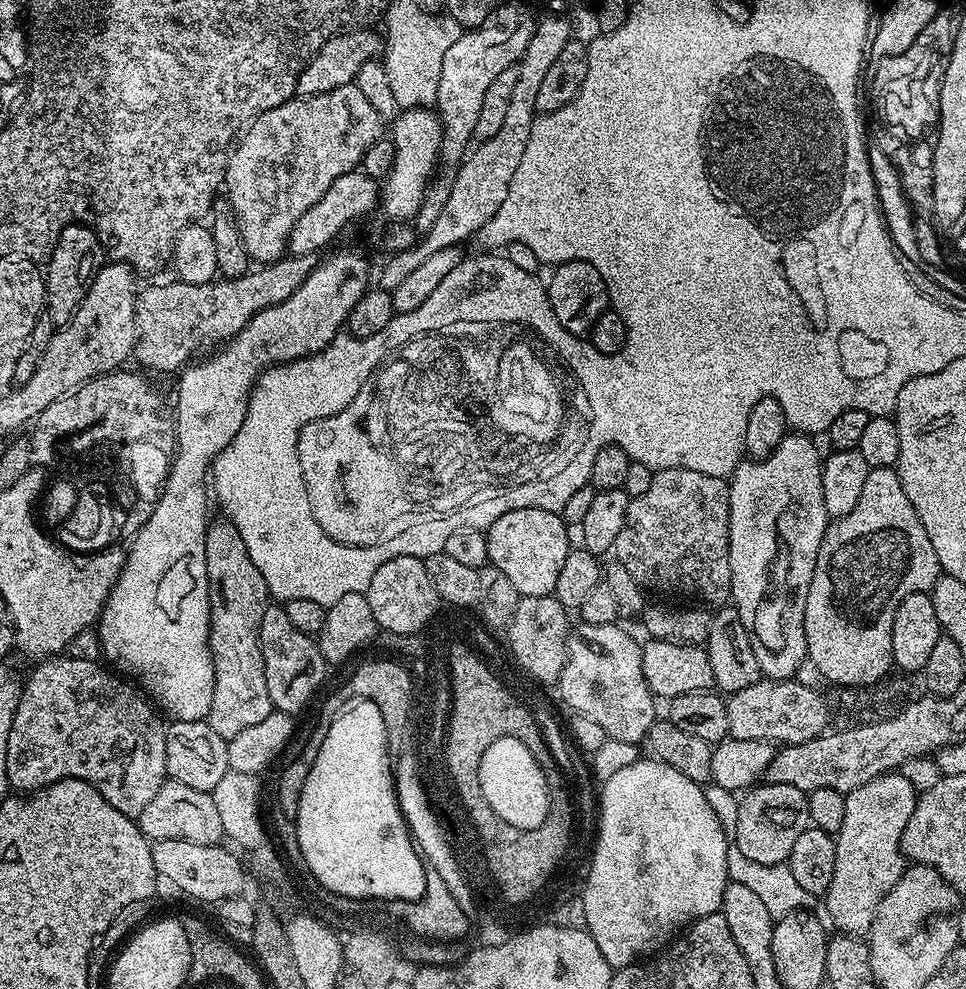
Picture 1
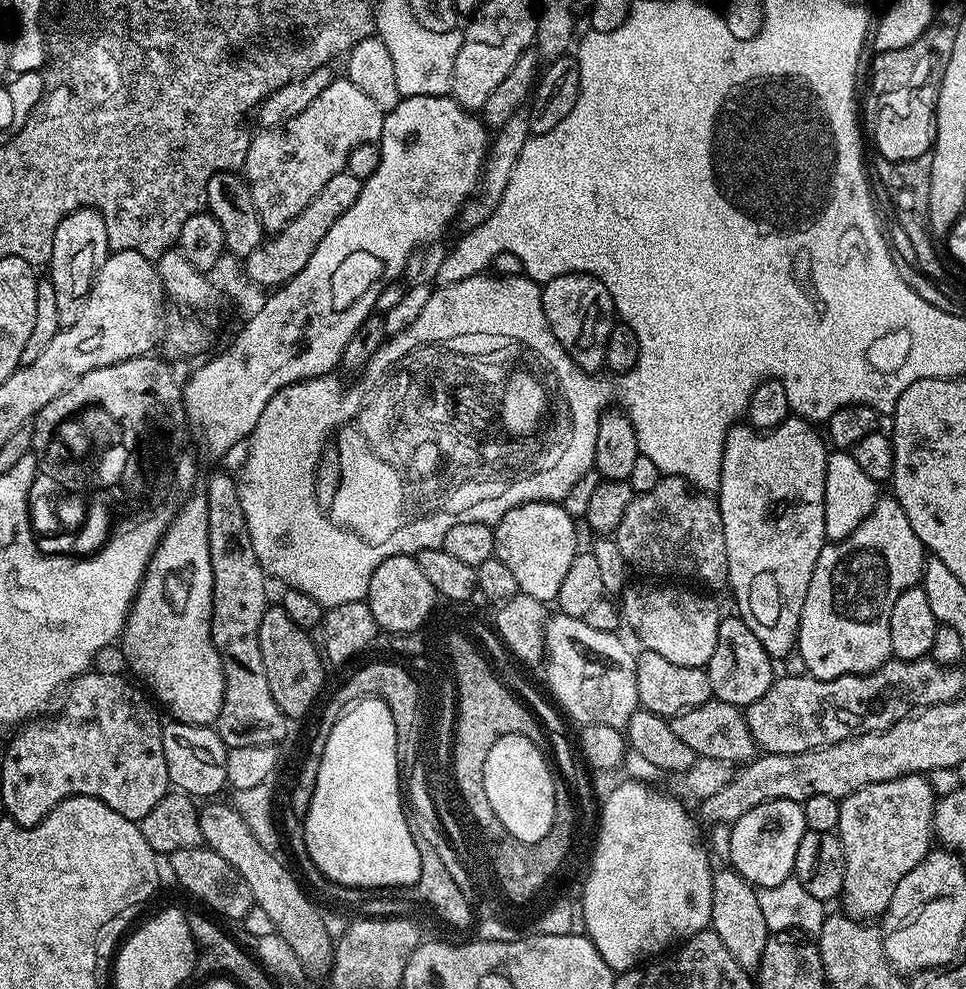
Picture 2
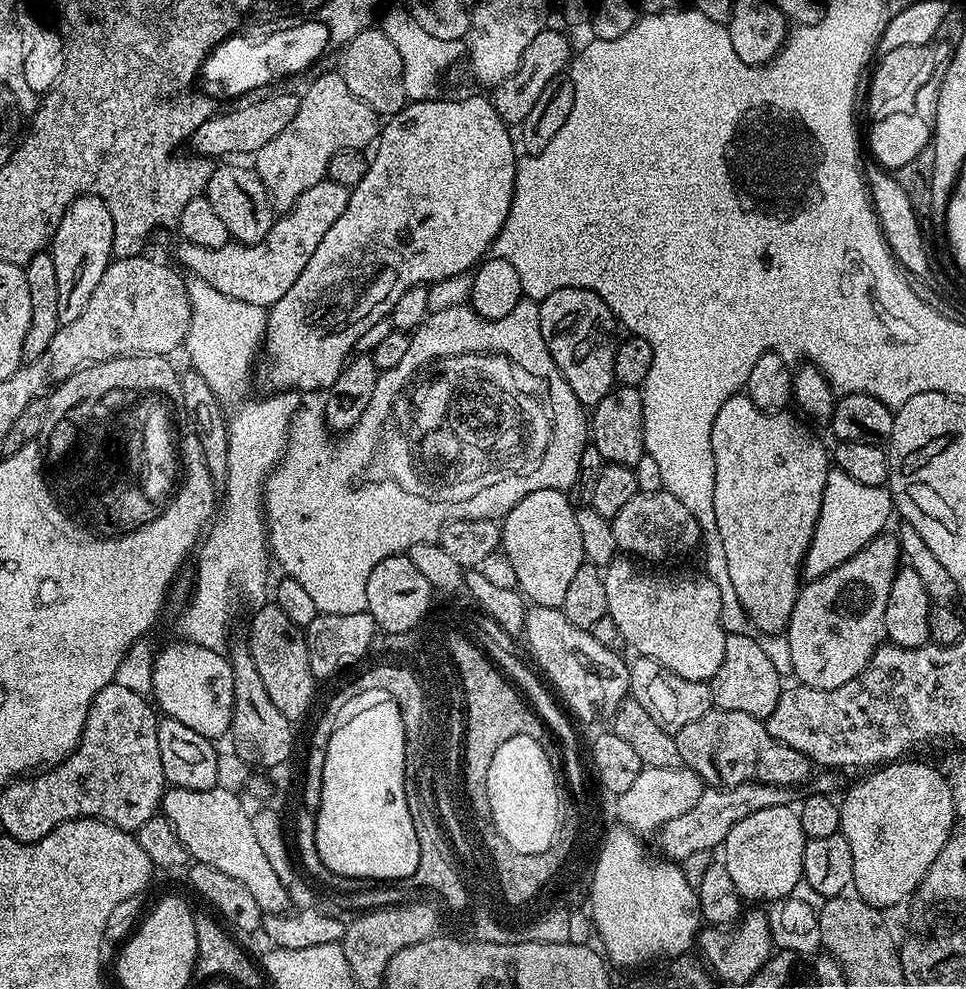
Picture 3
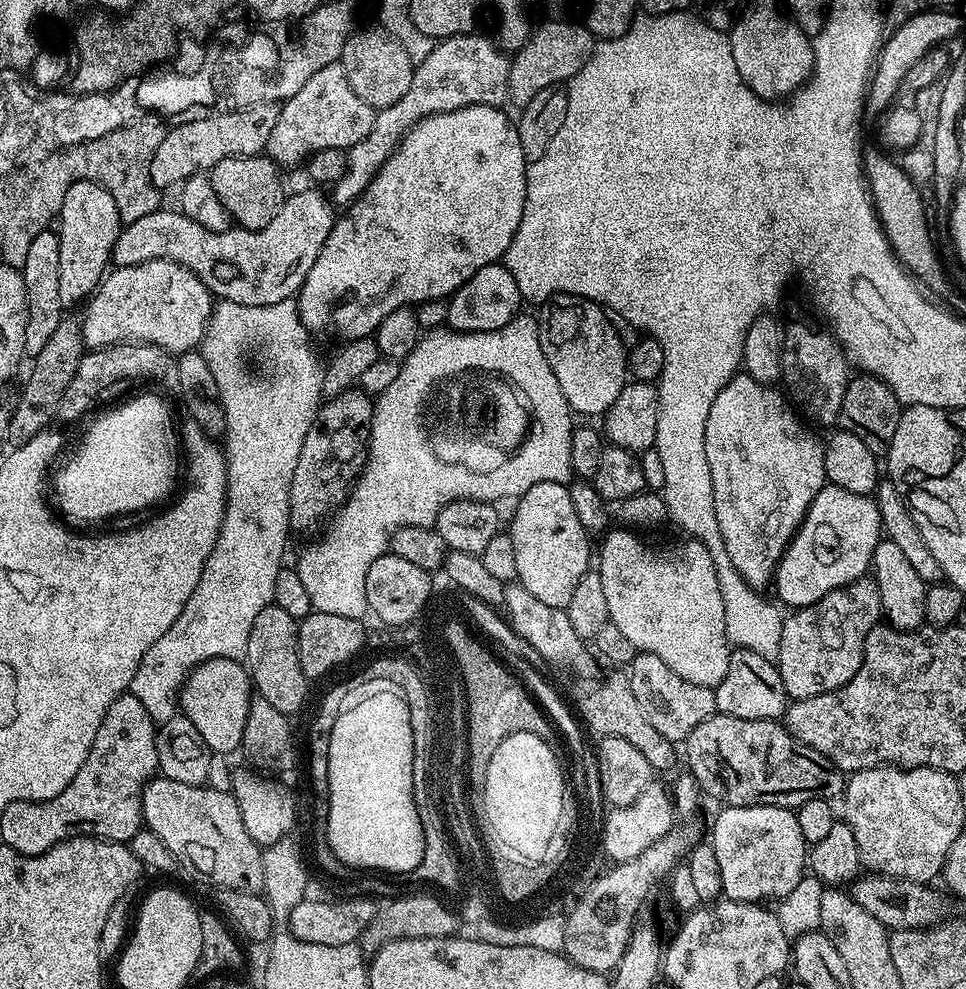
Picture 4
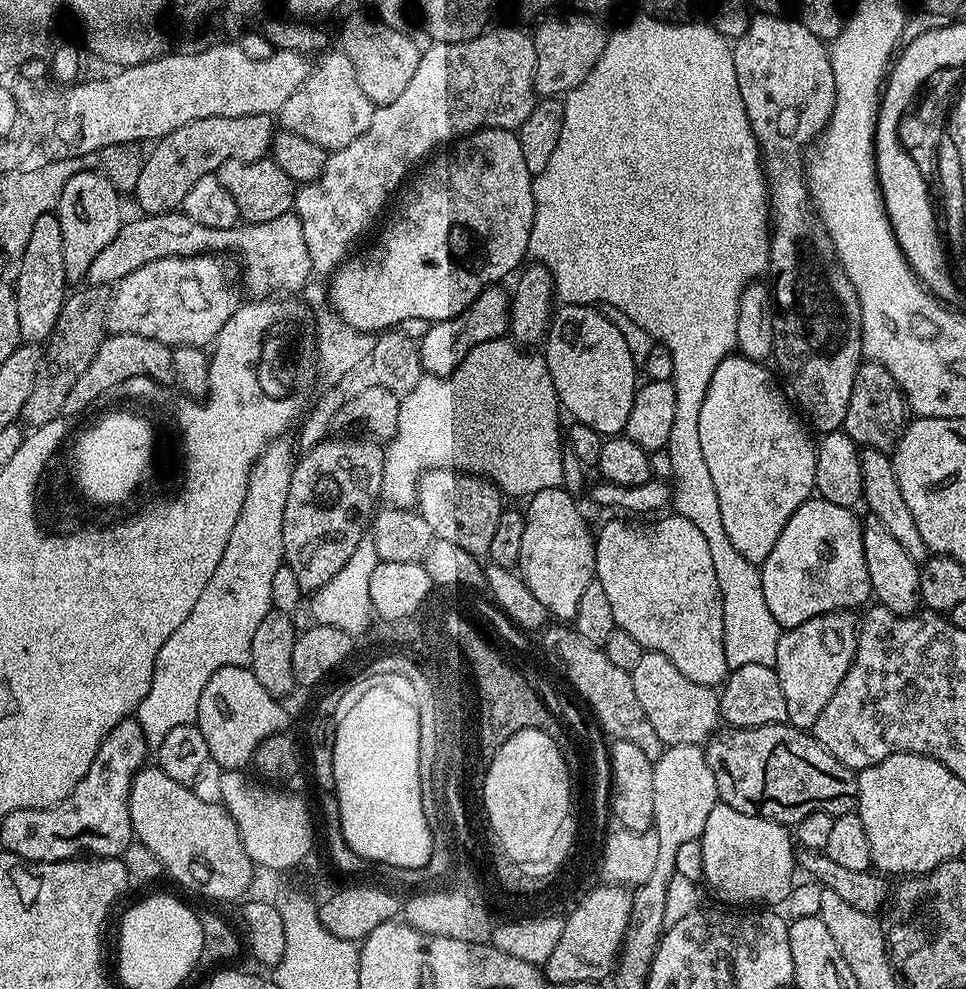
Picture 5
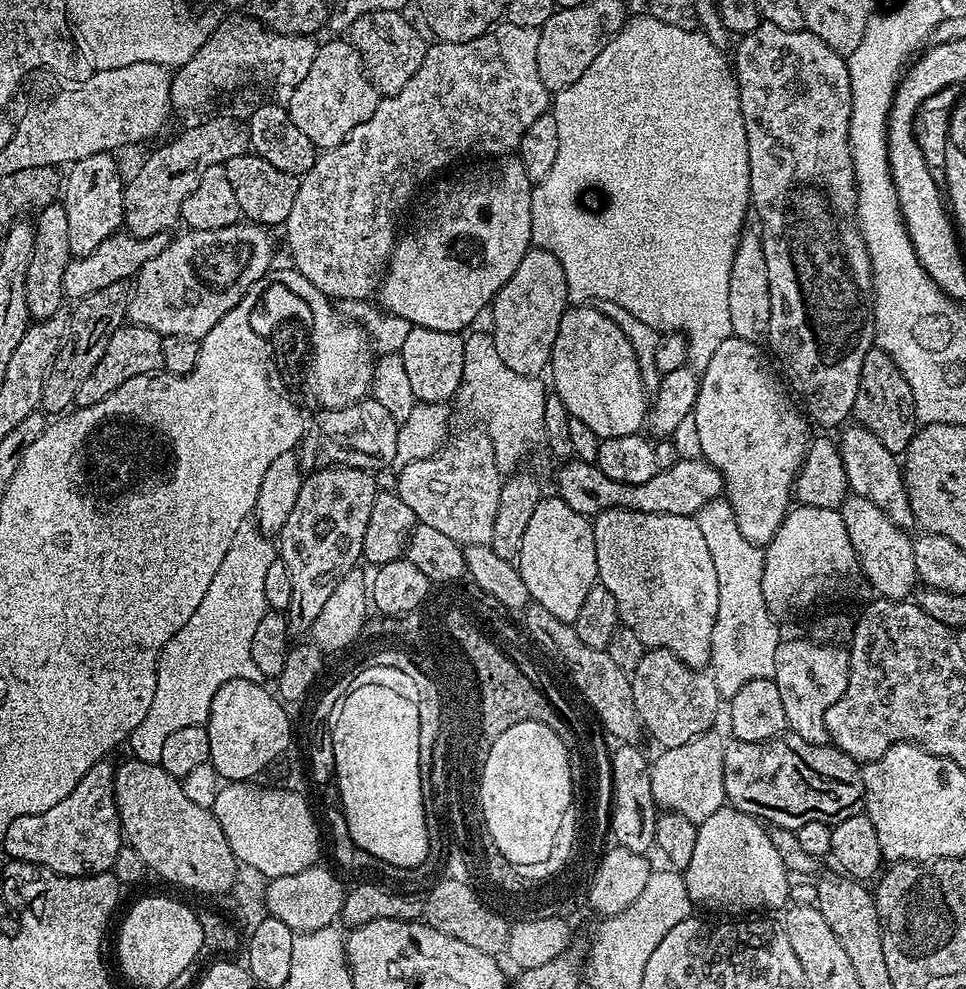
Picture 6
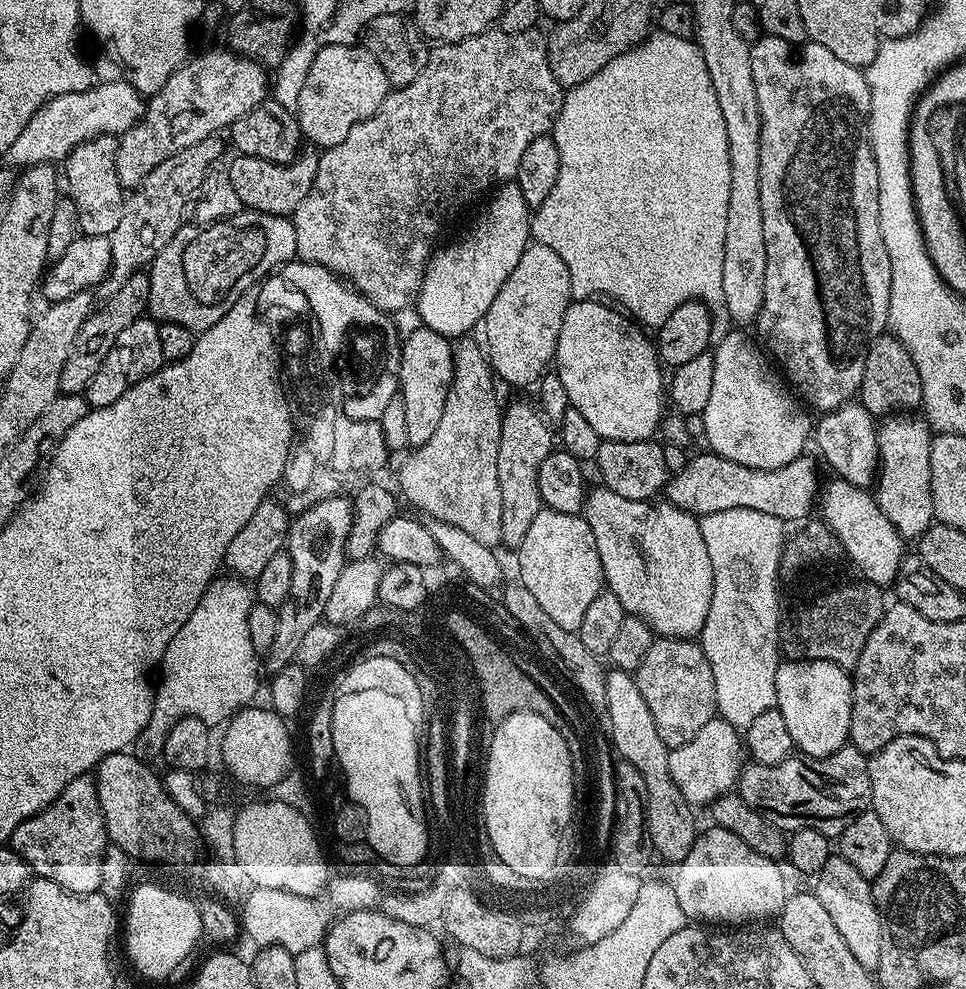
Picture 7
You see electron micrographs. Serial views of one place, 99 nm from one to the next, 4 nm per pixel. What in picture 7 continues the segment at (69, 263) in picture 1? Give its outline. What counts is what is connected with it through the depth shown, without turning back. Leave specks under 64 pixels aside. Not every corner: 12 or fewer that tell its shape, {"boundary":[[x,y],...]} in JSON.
{"boundary":[[95,136],[62,161],[83,235],[111,237],[126,190],[115,136]]}

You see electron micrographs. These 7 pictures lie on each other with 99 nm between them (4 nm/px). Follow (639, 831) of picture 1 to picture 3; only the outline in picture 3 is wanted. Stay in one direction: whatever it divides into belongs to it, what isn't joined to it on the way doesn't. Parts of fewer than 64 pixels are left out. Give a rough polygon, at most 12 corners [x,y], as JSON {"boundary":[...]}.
{"boundary":[[603,837],[592,924],[613,965],[680,958],[702,928],[681,865]]}

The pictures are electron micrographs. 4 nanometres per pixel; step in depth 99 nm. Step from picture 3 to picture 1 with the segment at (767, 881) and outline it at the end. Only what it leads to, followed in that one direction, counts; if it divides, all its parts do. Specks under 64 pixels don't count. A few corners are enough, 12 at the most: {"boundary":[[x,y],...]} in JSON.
{"boundary":[[764,782],[739,797],[735,848],[785,863],[808,793]]}

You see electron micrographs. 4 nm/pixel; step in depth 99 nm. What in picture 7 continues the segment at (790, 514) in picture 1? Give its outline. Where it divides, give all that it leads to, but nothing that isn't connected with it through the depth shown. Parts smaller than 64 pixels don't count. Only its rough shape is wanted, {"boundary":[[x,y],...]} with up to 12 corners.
{"boundary":[[715,341],[707,447],[774,470],[814,420],[761,345]]}

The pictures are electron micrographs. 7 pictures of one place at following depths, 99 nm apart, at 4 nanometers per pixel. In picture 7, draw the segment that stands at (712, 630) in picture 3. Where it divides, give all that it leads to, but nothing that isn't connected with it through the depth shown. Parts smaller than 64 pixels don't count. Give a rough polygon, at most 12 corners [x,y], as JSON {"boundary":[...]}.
{"boundary":[[587,489],[607,591],[657,637],[699,637],[699,519]]}

